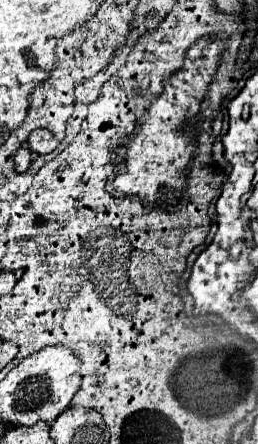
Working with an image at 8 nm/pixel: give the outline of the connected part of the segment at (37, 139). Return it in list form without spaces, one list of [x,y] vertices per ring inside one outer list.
[[[39,128],[39,130],[33,130],[29,134],[27,144],[35,154],[51,154],[59,146],[59,140],[49,130]]]

